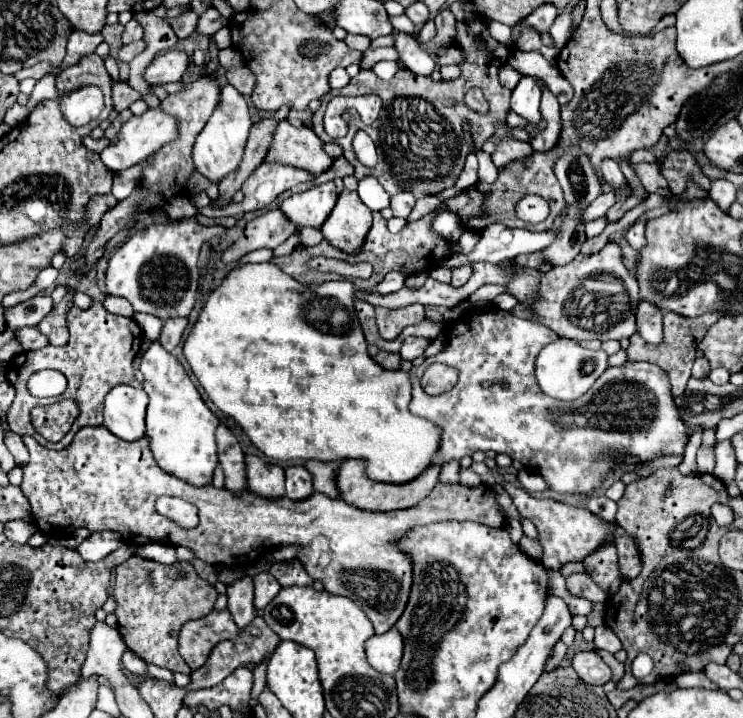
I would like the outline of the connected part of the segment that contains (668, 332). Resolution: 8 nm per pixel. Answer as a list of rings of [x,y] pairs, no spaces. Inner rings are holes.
[[[714,311],[714,313],[700,315],[696,319],[688,319],[688,317],[682,317],[676,313],[664,313],[664,343],[650,345],[644,339],[640,339],[640,335],[632,335],[630,345],[626,349],[626,357],[628,357],[628,361],[648,361],[648,363],[656,363],[658,367],[662,367],[670,375],[672,395],[678,397],[684,393],[686,383],[692,377],[692,365],[694,365],[696,351],[698,351],[698,339],[702,339],[706,335],[708,327],[714,325],[720,317],[724,317],[724,313],[726,311]]]

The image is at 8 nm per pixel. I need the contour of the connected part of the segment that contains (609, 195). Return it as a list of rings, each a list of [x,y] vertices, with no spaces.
[[[612,189],[604,191],[604,193],[586,209],[586,213],[584,213],[584,223],[586,223],[586,221],[592,221],[592,219],[596,219],[596,217],[602,217],[614,203],[616,203],[616,193],[614,193]]]

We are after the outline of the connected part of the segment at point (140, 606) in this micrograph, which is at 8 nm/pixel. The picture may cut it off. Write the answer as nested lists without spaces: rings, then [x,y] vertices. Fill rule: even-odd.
[[[134,555],[116,567],[116,583],[112,595],[116,599],[114,613],[118,617],[118,631],[128,649],[146,663],[164,667],[172,673],[188,675],[190,667],[178,653],[178,631],[186,621],[206,617],[206,613],[214,609],[218,597],[216,589],[200,579],[190,563],[168,567]]]

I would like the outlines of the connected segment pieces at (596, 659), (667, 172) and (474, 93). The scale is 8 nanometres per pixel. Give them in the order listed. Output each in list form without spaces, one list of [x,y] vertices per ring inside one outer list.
[[[596,651],[576,653],[572,667],[578,673],[578,677],[588,685],[604,685],[612,679],[610,667],[602,661],[602,657]]]
[[[672,151],[662,165],[662,175],[668,179],[674,195],[682,195],[690,179],[704,191],[710,189],[710,179],[696,167],[696,161],[688,151]]]
[[[470,89],[470,91],[466,93],[464,101],[466,101],[466,105],[468,105],[470,109],[474,109],[474,111],[478,111],[478,113],[488,113],[488,103],[486,103],[486,99],[482,97],[482,91],[480,91],[480,89]]]

